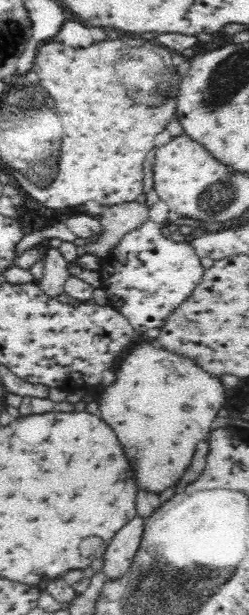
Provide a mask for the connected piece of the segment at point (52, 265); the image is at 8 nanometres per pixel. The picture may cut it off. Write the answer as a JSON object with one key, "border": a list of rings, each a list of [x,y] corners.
{"border":[[[43,244],[42,259],[44,262],[44,277],[38,282],[42,291],[50,299],[61,299],[64,295],[66,280],[72,276],[74,269],[63,258],[58,248]]]}

